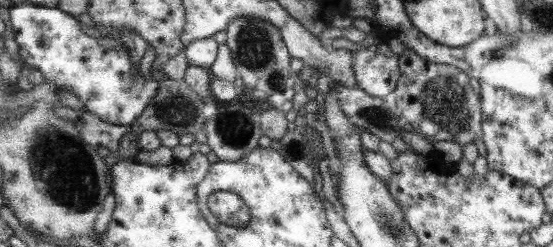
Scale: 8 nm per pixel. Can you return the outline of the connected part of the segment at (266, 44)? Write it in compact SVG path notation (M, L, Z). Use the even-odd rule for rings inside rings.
M234 18L227 26L225 44L230 50L238 78L244 86L262 90L268 96L288 87L289 54L285 50L285 42L281 42L281 34L277 27L256 18Z

